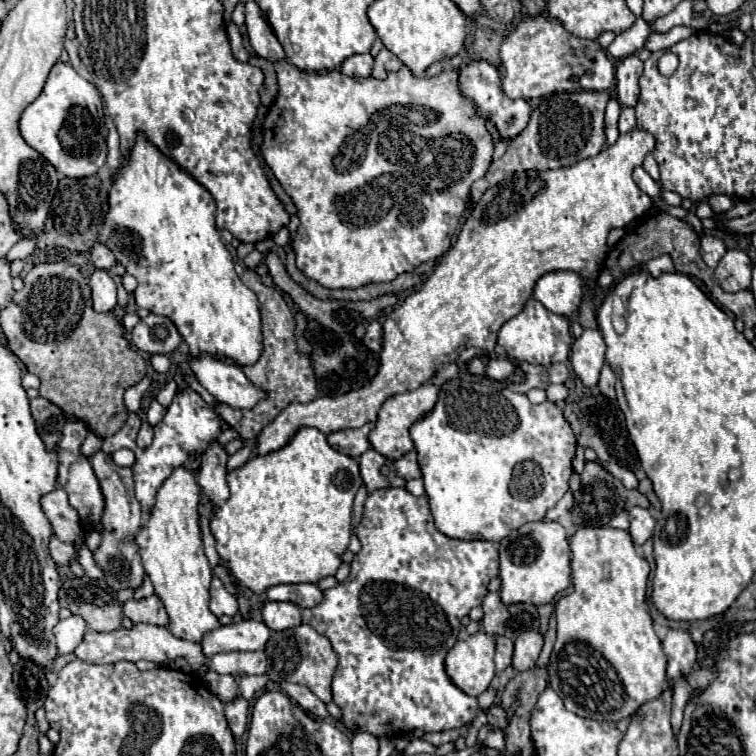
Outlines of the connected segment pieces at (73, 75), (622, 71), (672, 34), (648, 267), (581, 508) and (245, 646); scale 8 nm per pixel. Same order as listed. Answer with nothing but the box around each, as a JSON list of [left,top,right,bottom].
[[19,62,107,178],[617,54,643,106],[645,26,693,52],[643,256,675,278],[571,462,649,526],[203,620,269,652]]

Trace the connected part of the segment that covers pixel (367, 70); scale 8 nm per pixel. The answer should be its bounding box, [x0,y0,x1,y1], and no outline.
[341,54,373,78]

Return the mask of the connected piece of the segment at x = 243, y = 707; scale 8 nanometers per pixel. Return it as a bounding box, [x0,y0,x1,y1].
[225,696,249,736]

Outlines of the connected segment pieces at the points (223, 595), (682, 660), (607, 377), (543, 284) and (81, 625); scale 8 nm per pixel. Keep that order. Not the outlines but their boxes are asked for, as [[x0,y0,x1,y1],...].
[[209,578,239,618],[663,628,697,680],[599,364,615,398],[533,272,585,316],[55,616,87,654]]

